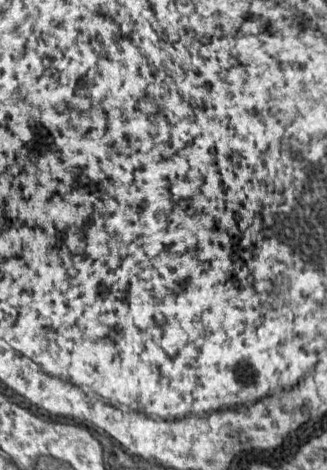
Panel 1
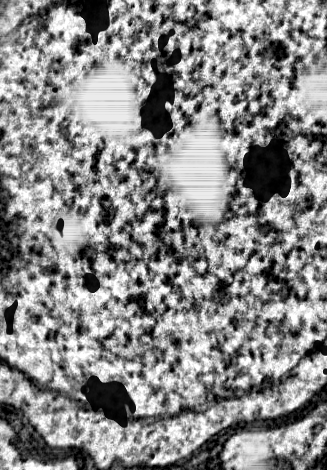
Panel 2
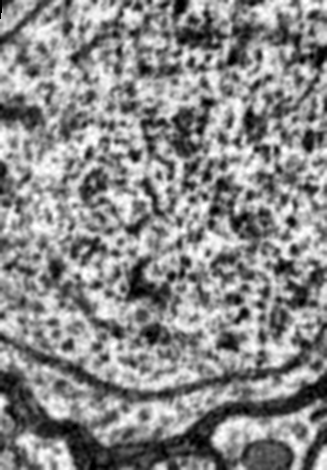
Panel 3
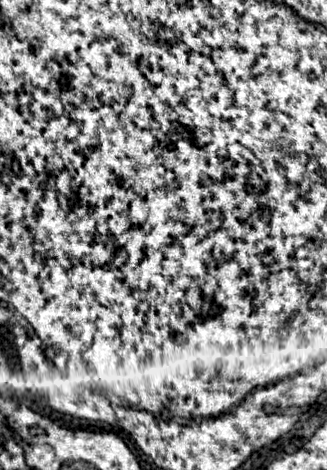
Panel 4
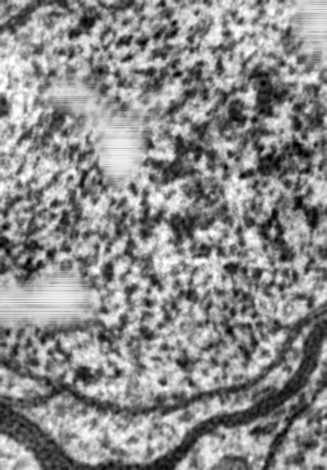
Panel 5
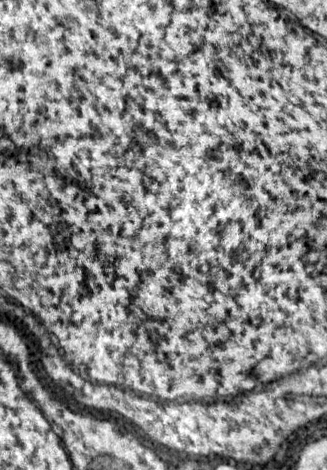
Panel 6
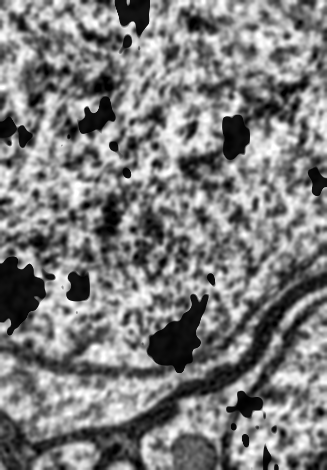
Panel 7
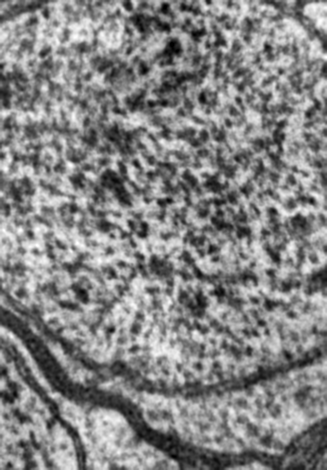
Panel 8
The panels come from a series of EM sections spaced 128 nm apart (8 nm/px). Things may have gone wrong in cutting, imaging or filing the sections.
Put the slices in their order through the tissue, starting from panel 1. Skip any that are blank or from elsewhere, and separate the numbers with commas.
1, 2, 3, 4, 5, 6, 7, 8

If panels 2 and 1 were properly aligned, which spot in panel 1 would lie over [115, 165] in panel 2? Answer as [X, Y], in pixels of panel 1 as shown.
[218, 161]

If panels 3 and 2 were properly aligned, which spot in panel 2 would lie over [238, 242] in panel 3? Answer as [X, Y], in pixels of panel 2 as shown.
[225, 257]

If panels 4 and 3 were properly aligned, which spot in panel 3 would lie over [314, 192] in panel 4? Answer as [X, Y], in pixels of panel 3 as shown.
[40, 170]

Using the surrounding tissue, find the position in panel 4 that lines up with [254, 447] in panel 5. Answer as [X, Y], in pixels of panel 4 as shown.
[66, 448]

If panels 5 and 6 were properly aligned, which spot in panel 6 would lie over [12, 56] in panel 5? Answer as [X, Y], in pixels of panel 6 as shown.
[306, 63]

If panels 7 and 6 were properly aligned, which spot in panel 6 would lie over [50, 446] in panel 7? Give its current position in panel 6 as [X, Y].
[259, 461]

